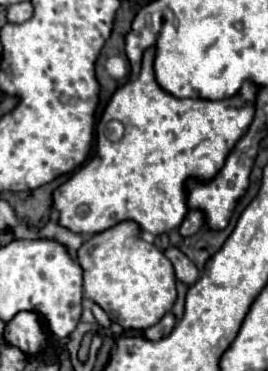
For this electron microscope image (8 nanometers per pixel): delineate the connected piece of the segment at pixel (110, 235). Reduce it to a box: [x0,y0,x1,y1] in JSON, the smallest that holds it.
[77,220,177,330]

